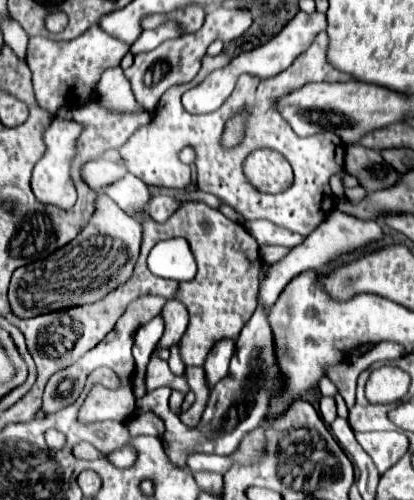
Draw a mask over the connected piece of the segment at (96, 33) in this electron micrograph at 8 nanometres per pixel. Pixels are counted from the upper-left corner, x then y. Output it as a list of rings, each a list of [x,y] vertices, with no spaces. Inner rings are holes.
[[[96,24],[90,26],[82,36],[70,40],[70,42],[54,42],[42,36],[30,38],[28,42],[28,66],[32,70],[34,80],[34,94],[38,104],[48,110],[50,114],[56,114],[60,108],[70,108],[76,104],[84,104],[92,98],[94,86],[100,78],[100,74],[110,68],[118,66],[124,54],[130,50],[126,42],[116,40],[114,36],[108,36],[102,28]],[[62,82],[66,82],[72,90],[68,96],[62,98]]]

